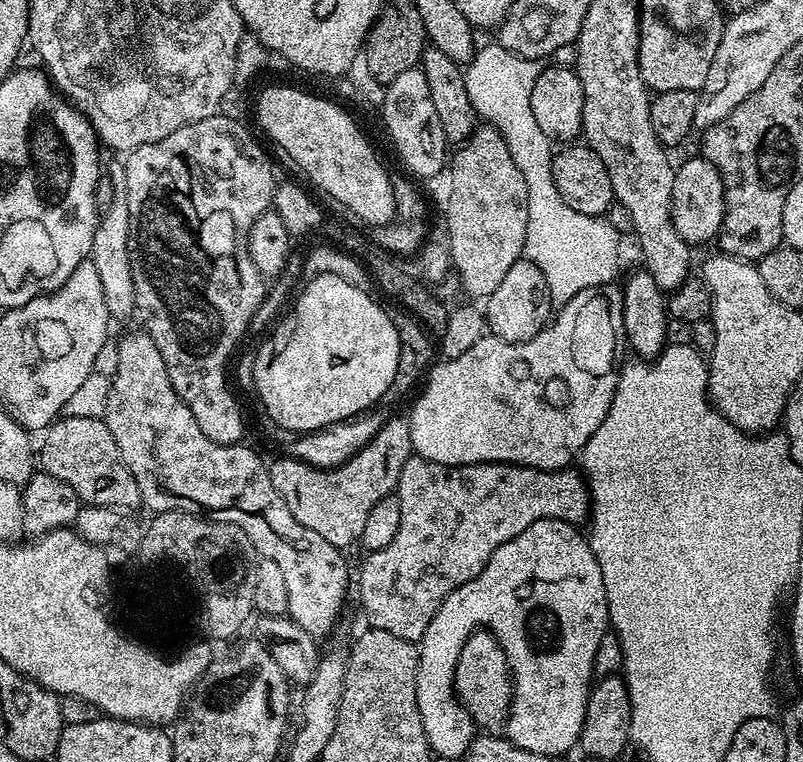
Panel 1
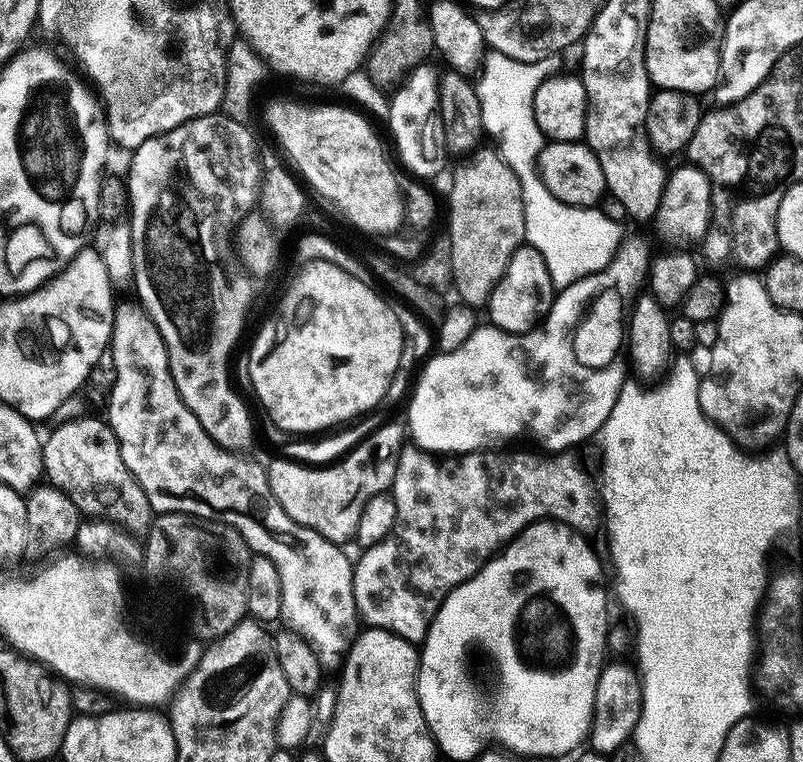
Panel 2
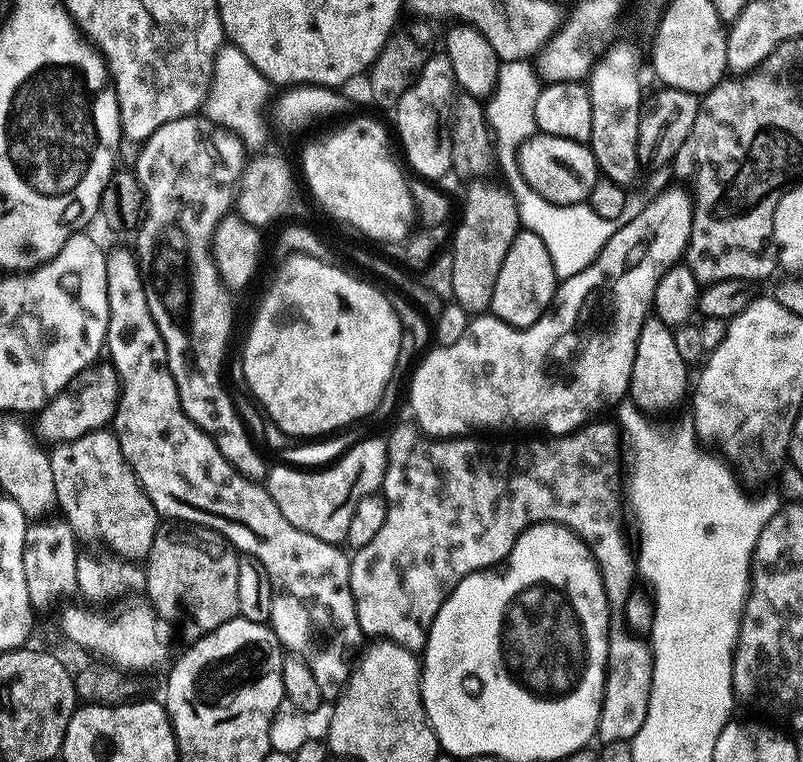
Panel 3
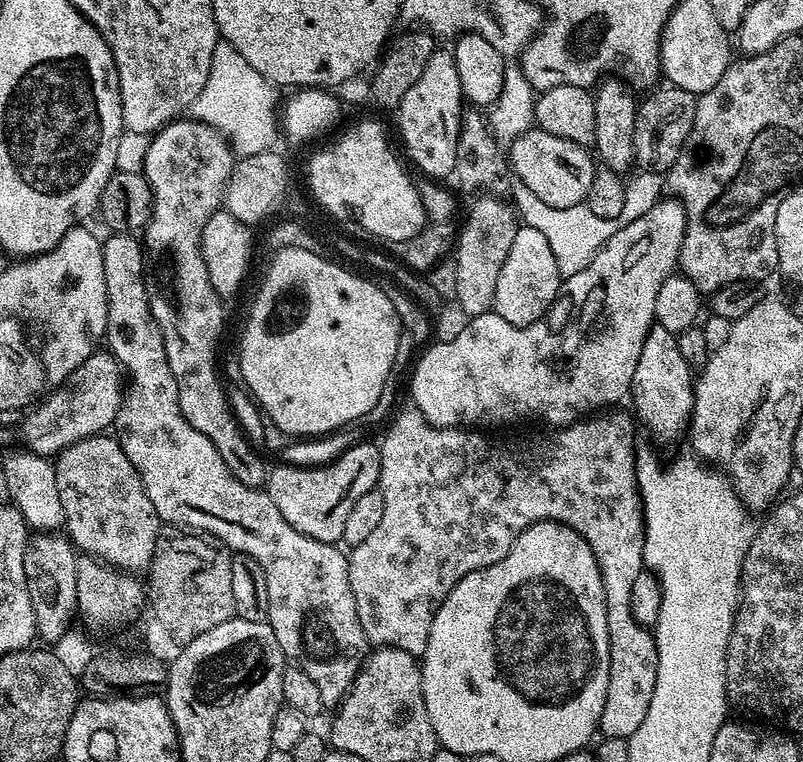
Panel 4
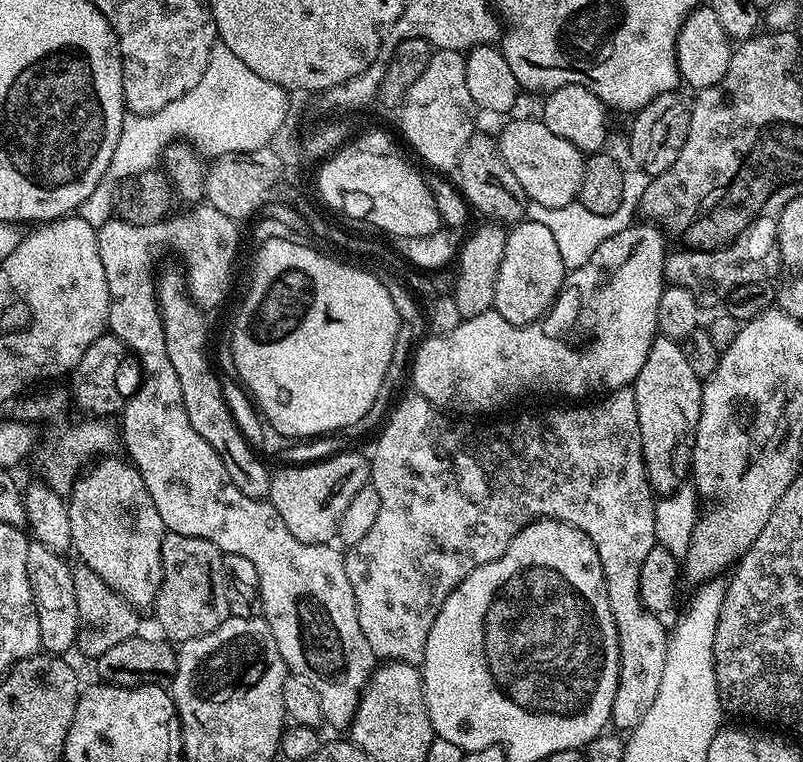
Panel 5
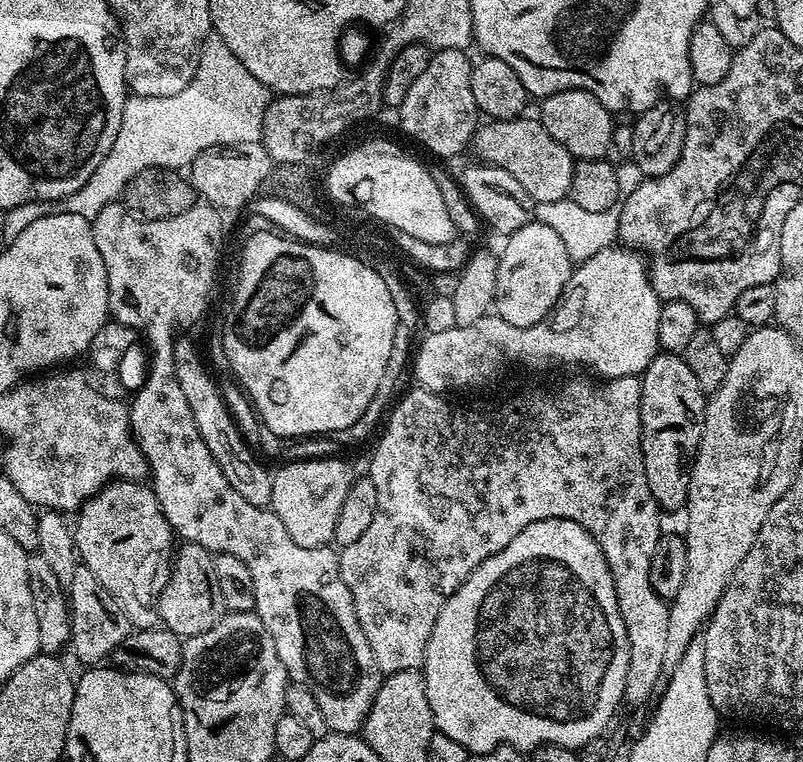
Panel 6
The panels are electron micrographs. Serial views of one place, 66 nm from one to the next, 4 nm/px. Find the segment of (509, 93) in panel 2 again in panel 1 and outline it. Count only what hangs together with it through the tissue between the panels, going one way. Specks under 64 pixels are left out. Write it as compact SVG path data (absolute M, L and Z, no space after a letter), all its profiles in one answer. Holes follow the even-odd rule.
M481 47L466 68L464 85L472 99L477 117L484 116L491 127L497 128L505 142L512 145L512 132L520 132L520 124L534 123L534 110L530 110L530 90L542 70L539 60L523 60L505 48Z

